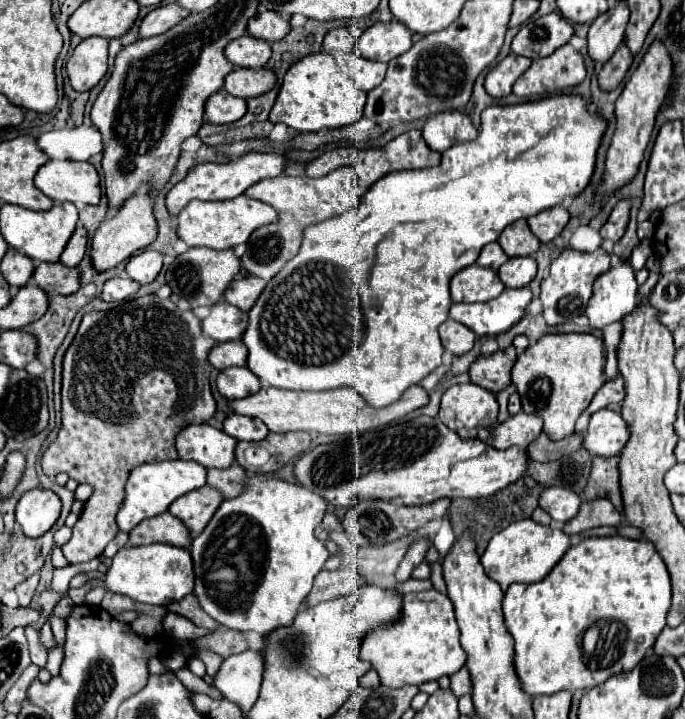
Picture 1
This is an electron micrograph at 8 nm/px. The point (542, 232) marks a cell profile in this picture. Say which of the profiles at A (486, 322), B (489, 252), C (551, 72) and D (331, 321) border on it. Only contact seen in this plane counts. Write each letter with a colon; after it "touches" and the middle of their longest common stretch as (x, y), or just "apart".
A: apart
B: apart
C: apart
D: touches (543, 210)

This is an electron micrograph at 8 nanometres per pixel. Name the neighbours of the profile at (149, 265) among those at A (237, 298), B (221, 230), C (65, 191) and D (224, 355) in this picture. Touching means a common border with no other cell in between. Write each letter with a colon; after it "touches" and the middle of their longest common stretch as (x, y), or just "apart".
A: apart
B: apart
C: apart
D: apart

